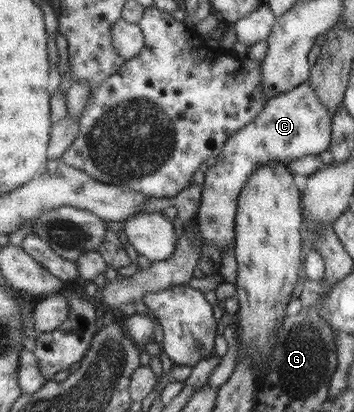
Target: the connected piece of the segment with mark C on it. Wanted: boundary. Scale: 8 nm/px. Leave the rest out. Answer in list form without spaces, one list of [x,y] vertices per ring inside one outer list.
[[[309,81],[302,82],[287,92],[282,92],[273,98],[268,98],[264,109],[257,115],[253,122],[237,131],[223,147],[217,156],[217,164],[209,167],[202,184],[202,195],[195,218],[200,226],[200,231],[207,243],[216,244],[221,255],[226,251],[227,245],[234,240],[236,227],[236,212],[238,209],[238,196],[252,173],[270,162],[291,162],[303,158],[308,154],[321,154],[330,147],[332,141],[332,116],[318,99],[313,85]]]

